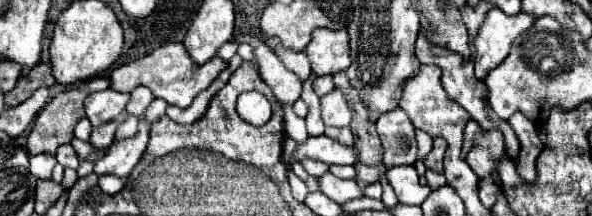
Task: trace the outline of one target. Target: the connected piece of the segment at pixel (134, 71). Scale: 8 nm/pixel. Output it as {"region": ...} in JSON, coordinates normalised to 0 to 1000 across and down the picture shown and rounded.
{"region":[[[280,199],[280,208],[260,227],[253,255],[247,255],[233,282],[223,282],[216,301],[206,301],[206,310],[193,319],[189,347],[186,347],[186,412],[196,412],[199,431],[220,431],[230,403],[243,394],[257,421],[260,449],[270,449],[280,477],[297,486],[304,505],[314,505],[324,477],[324,458],[338,421],[345,421],[368,356],[368,338],[375,319],[382,319],[382,301],[385,292],[375,282],[372,264],[358,264],[348,301],[331,310],[331,301],[321,292],[321,264],[318,264],[307,199]]]}

